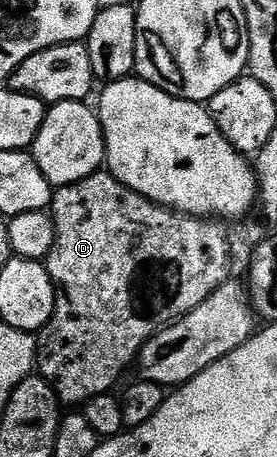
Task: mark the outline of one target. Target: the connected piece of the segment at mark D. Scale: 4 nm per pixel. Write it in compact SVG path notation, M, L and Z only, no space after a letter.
M99 169L94 174L84 177L67 187L55 190L52 200L52 218L54 220L54 248L50 250L44 262L50 280L54 282L54 316L50 323L42 328L37 336L38 354L36 356L36 371L53 389L55 396L63 404L78 403L85 405L97 395L105 395L110 386L122 375L122 370L130 362L139 358L142 346L164 327L170 326L176 319L181 319L192 309L196 309L222 283L227 282L230 271L230 239L221 222L213 219L200 219L193 215L180 215L169 207L161 207L158 203L146 199L140 193L128 189L122 182L114 178L109 170Z

